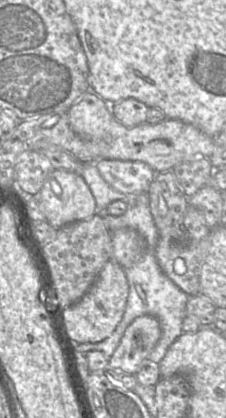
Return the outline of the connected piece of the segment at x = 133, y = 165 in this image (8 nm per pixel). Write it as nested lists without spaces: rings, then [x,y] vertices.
[[[100,159],[95,164],[111,187],[129,195],[145,193],[157,174],[153,168],[141,161]]]

